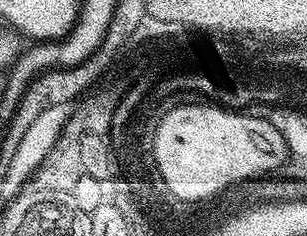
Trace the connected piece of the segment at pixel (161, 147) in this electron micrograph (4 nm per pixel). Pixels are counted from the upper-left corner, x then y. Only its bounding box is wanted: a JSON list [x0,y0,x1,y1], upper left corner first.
[153,102,288,202]

